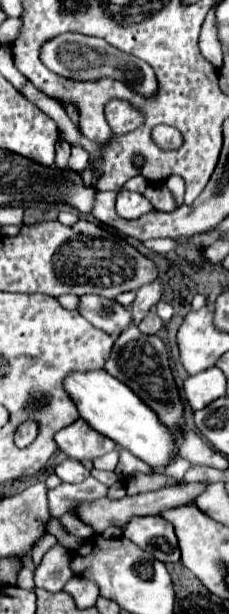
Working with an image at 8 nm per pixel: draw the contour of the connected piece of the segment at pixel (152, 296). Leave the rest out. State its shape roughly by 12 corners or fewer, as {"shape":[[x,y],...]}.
{"shape":[[156,278],[136,292],[132,318],[138,324],[152,304],[164,294],[164,284]]}

